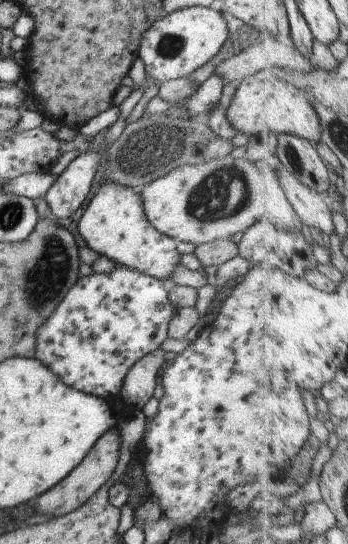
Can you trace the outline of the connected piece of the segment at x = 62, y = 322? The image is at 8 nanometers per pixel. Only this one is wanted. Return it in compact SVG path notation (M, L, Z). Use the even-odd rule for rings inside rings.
M116 265L112 272L108 274L95 274L92 272L89 276L79 277L75 281L75 284L66 292L62 301L53 309L53 312L47 317L47 320L34 332L33 338L35 341L35 360L39 361L57 380L62 382L67 388L72 388L77 392L82 392L86 395L91 395L101 400L108 400L113 398L115 402L118 402L118 406L115 406L120 414L126 414L130 417L130 412L138 408L132 408L130 405L123 403L120 392L122 391L122 382L126 377L126 373L130 371L130 368L138 361L142 356L157 350L162 342L167 338L168 323L172 319L172 314L175 312L175 308L170 305L168 299L168 285L166 282L162 282L159 279L153 278L149 275L137 272L127 267Z

